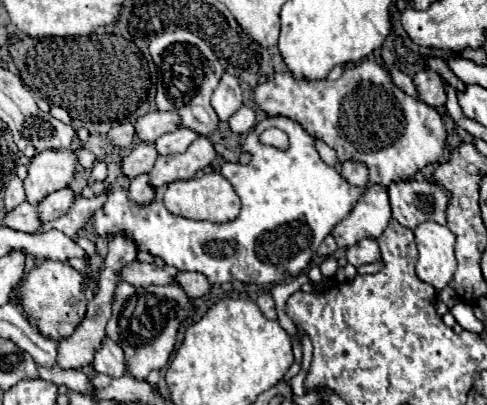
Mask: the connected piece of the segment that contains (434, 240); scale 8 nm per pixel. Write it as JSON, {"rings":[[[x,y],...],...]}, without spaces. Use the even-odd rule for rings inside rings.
{"rings":[[[424,222],[414,230],[416,236],[416,246],[418,246],[418,262],[416,262],[416,274],[420,280],[432,284],[436,290],[442,290],[450,284],[454,270],[456,270],[456,256],[454,256],[454,244],[456,236],[446,228],[436,222]]]}

